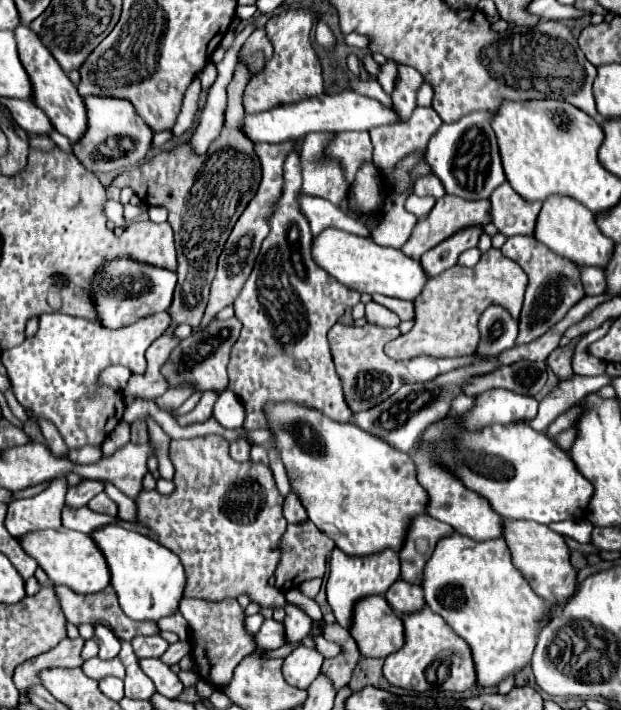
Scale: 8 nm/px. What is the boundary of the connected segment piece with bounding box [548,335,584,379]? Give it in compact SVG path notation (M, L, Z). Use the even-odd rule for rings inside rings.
M580 335L578 339L572 339L566 347L556 347L552 351L552 355L548 357L548 365L558 375L558 379L572 377L572 357L574 357L574 349L576 349L576 345L578 345L578 341L582 337L584 335Z

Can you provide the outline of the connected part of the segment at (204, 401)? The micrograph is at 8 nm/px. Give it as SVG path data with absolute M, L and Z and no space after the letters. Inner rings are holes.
M206 391L200 399L200 403L186 415L180 415L178 417L178 423L180 425L190 425L190 423L198 423L198 421L206 421L214 409L214 403L218 399L218 393L216 391Z

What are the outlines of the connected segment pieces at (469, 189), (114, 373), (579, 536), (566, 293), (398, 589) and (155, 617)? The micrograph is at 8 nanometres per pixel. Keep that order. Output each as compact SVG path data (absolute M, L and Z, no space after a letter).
M472 111L456 123L446 123L428 143L426 159L432 165L434 175L442 181L446 193L464 199L488 199L490 193L506 181L496 133L492 131L492 119L496 111Z
M128 367L124 369L106 369L102 375L100 375L100 387L110 387L114 391L122 391L130 379L130 371Z
M566 520L553 522L549 524L548 527L555 532L570 537L582 544L588 544L591 541L593 525L588 521Z
M526 235L508 237L508 241L502 245L502 253L520 263L520 267L528 275L528 287L520 311L520 331L516 343L530 343L532 339L546 333L554 323L558 323L566 315L566 311L584 297L578 265L568 259L560 259L560 255L548 251L548 247L538 243L534 237Z
M400 579L392 591L388 591L386 601L398 615L410 615L416 611L422 611L426 601L424 601L424 591L420 585L410 585Z
M108 525L92 533L96 545L104 551L112 571L112 587L118 595L122 611L136 621L160 621L178 611L180 599L184 597L186 571L180 557L162 547L160 543L148 539L146 535L122 529L118 525Z

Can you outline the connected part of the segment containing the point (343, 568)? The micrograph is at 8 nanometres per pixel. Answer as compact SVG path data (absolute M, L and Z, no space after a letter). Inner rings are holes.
M340 549L332 551L330 557L330 573L326 581L328 603L336 615L336 621L344 627L352 627L354 605L362 597L370 595L386 595L386 591L400 579L400 561L394 551L384 551L384 555L368 555L368 557L348 557Z

